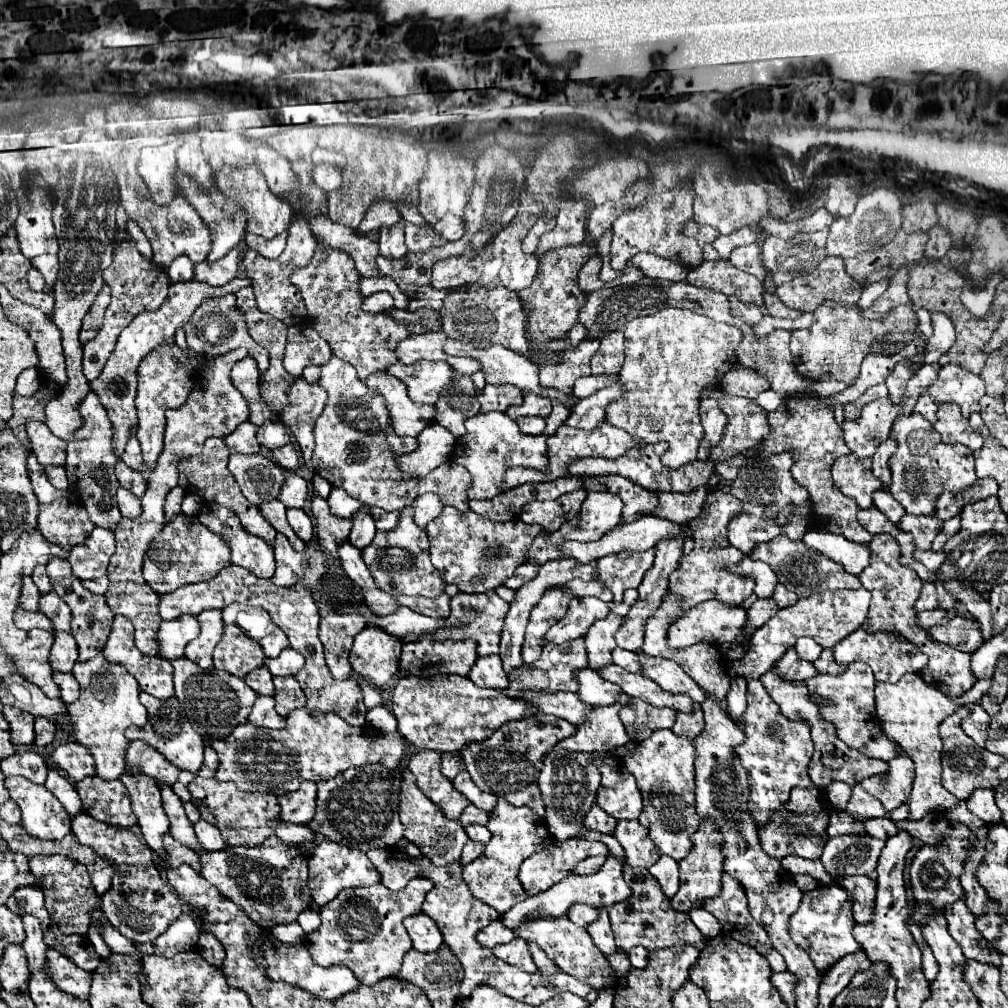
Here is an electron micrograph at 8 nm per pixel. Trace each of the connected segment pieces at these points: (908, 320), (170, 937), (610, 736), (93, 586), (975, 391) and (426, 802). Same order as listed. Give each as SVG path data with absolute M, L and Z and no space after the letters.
M827 301L817 311L813 311L815 323L811 329L793 331L791 335L791 353L793 363L797 371L813 381L827 381L827 379L839 379L847 385L853 385L859 377L861 361L869 355L869 349L873 343L881 343L887 333L897 331L915 331L917 329L917 315L911 305L899 305L895 307L885 319L869 321L861 317L861 309L857 305L843 307L835 301Z
M183 913L177 921L173 921L173 925L161 937L157 937L151 943L141 943L137 947L137 951L141 951L143 955L173 957L175 953L197 949L199 933L201 931L197 927L195 917L189 913Z
M619 695L619 703L597 707L589 713L589 721L579 725L577 735L559 741L553 749L567 749L567 751L611 751L615 747L623 747L629 743L625 727L619 719L619 709L625 707L629 695Z
M99 577L95 581L83 581L83 585L91 591L91 593L99 593L103 595L107 591L107 585L109 585L109 579L107 577Z
M947 363L939 369L937 381L929 387L929 395L935 403L959 405L961 413L969 417L971 413L979 413L979 397L985 395L985 383L961 365Z
M401 765L401 775L403 775L403 783L401 783L401 803L399 803L399 817L401 823L405 827L405 837L415 843L421 853L435 865L449 865L449 863L461 863L461 849L463 845L469 841L465 829L461 827L461 823L457 823L455 819L447 819L441 809L437 809L435 803L431 803L431 799L427 799L419 787L417 787L417 779L415 775Z

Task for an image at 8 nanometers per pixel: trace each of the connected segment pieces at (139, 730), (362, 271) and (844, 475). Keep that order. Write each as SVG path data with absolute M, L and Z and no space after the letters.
M141 693L141 703L147 709L147 723L145 723L145 727L131 727L125 737L129 741L133 741L133 739L145 741L147 745L151 745L159 753L163 753L179 769L197 773L203 763L203 737L197 731L193 731L193 727L185 719L185 711L183 711L181 703L177 701L177 697L161 701L161 699L151 697L149 693Z
M323 215L313 217L309 221L309 227L317 237L319 245L349 253L361 277L381 277L375 265L375 259L379 255L375 239L369 239L367 235L359 235L353 229L333 223L329 217L323 217Z
M855 455L839 457L833 463L833 483L835 487L857 501L861 509L873 505L873 493L881 489L881 481L871 473L871 459L857 459Z

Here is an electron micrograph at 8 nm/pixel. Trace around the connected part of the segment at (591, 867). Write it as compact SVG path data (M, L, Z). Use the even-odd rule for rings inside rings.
M603 855L583 859L577 867L573 867L573 873L575 873L575 875L591 875L591 873L599 871L599 867L605 863L605 859L607 859L607 857L603 857Z

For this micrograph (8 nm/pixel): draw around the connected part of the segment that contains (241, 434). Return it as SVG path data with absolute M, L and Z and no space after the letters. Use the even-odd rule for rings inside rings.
M245 421L237 427L237 431L227 435L223 441L231 453L251 455L251 453L259 453L259 443L257 443L255 433L257 433L257 425Z

